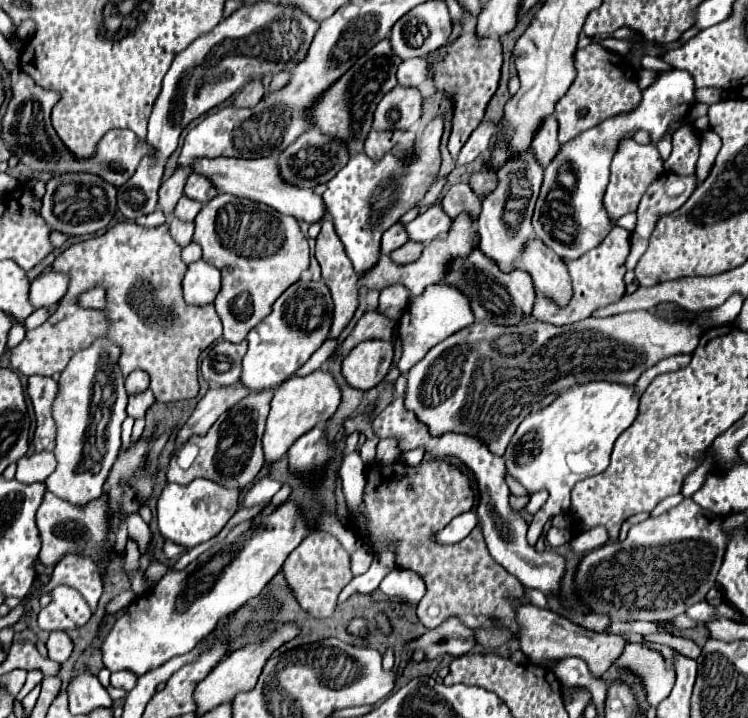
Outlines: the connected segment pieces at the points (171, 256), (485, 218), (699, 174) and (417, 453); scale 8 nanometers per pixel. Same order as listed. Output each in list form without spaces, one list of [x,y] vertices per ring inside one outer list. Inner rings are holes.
[[[117,222],[105,234],[69,246],[55,258],[51,270],[65,274],[69,288],[57,310],[39,328],[27,330],[23,342],[9,350],[9,362],[15,372],[25,376],[61,374],[77,352],[91,346],[99,336],[107,336],[121,348],[119,368],[123,376],[133,370],[145,370],[151,378],[149,388],[159,402],[197,396],[197,358],[201,350],[221,338],[221,322],[213,304],[203,308],[185,304],[181,292],[185,264],[167,224],[141,228],[135,222]],[[95,284],[107,292],[107,308],[103,312],[75,304],[75,296],[95,288]]]
[[[533,150],[515,154],[499,168],[493,168],[491,156],[489,156],[489,158],[485,158],[483,168],[485,168],[485,172],[493,172],[499,182],[497,182],[497,188],[491,190],[491,194],[487,194],[483,198],[483,212],[477,220],[479,234],[481,234],[479,248],[491,260],[495,260],[501,270],[509,272],[509,270],[517,268],[517,258],[519,258],[527,238],[533,234],[531,216],[533,216],[533,206],[535,206],[535,200],[537,200],[539,188],[541,188],[543,168],[535,160]]]
[[[711,129],[706,131],[701,138],[699,160],[697,160],[697,170],[695,170],[697,184],[701,184],[705,176],[709,174],[719,148],[721,148],[721,138]]]
[[[419,447],[402,453],[401,459],[406,464],[416,466],[422,461],[424,454],[425,454],[425,449],[423,447]]]

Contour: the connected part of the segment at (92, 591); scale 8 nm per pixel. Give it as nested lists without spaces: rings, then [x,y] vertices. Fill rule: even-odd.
[[[68,554],[63,557],[55,566],[49,583],[36,591],[36,595],[50,593],[59,585],[69,585],[74,588],[87,600],[91,612],[97,610],[99,598],[101,598],[101,578],[97,572],[97,566],[93,564],[88,556],[80,554]],[[63,580],[63,582],[61,582]]]

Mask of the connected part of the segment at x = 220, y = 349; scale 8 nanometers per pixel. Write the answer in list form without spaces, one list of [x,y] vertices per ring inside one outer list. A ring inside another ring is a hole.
[[[219,340],[213,348],[207,350],[201,362],[201,374],[209,384],[231,386],[239,382],[241,376],[241,358],[247,352],[247,340],[231,344],[229,340]]]

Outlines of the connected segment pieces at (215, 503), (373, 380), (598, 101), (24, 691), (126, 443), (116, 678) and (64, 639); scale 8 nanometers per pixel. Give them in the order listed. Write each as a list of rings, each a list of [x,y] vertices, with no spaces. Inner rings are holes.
[[[197,478],[187,486],[167,484],[157,500],[157,524],[163,538],[181,544],[185,550],[217,536],[239,508],[239,490],[227,490],[211,480]]]
[[[367,340],[357,344],[341,364],[343,378],[355,390],[375,388],[389,372],[393,362],[393,344],[381,340]]]
[[[591,42],[587,48],[575,52],[575,70],[577,76],[569,86],[567,94],[555,104],[555,118],[559,120],[559,142],[565,144],[573,136],[581,134],[587,128],[597,126],[607,116],[615,116],[619,112],[627,112],[639,104],[639,86],[637,72],[627,60],[627,56],[619,56],[617,52],[605,50],[599,44]]]
[[[33,670],[27,672],[26,682],[23,688],[20,690],[18,695],[16,696],[16,700],[21,702],[27,694],[38,684],[42,681],[43,675],[40,670]]]
[[[128,416],[122,424],[122,433],[121,433],[121,439],[122,439],[121,449],[122,450],[126,450],[131,445],[131,434],[132,434],[134,421],[135,420],[133,418]]]
[[[113,672],[111,674],[111,686],[115,688],[123,688],[125,692],[131,692],[135,684],[137,684],[137,676],[133,672]]]
[[[51,632],[47,640],[47,650],[49,650],[49,656],[55,656],[55,660],[63,664],[71,656],[73,642],[65,632]]]

